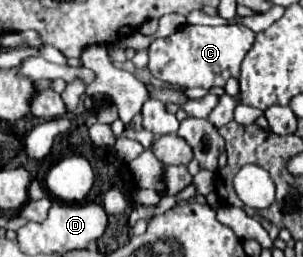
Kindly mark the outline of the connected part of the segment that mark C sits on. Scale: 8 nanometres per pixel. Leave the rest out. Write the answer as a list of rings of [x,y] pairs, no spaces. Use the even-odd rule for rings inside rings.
[[[186,25],[166,39],[154,39],[150,49],[148,69],[156,79],[174,87],[224,87],[228,77],[238,77],[242,59],[254,45],[254,31],[246,25]]]

